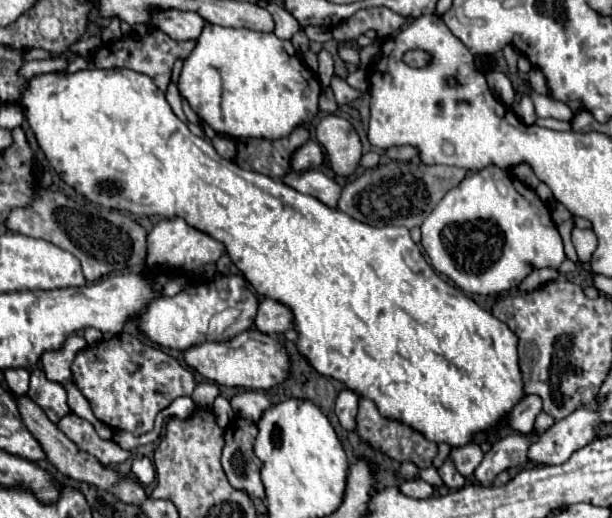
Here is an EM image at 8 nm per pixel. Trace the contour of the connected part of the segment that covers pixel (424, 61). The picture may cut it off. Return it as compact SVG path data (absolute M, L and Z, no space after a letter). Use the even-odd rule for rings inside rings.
M415 49L415 51L407 51L403 61L409 65L409 67L427 67L431 65L433 61L433 55L427 53L427 51L421 51L421 49Z

